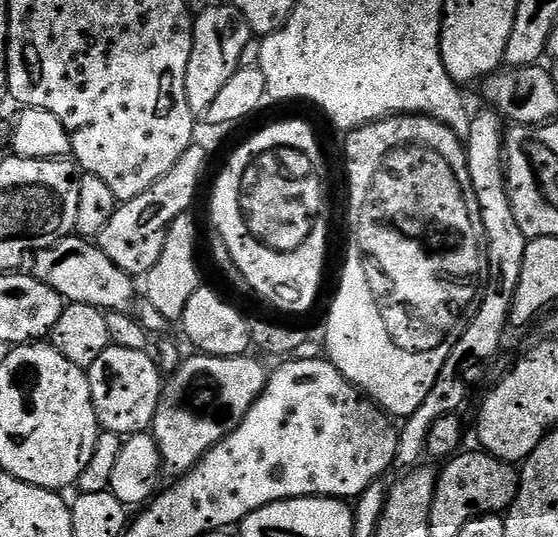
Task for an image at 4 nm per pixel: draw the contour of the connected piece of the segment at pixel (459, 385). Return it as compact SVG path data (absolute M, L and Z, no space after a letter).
M486 111L471 116L471 125L465 137L469 178L477 194L481 222L485 226L487 236L487 267L483 291L479 298L479 309L476 310L475 316L461 334L459 341L453 346L449 358L445 358L441 374L437 374L437 380L433 382L433 388L429 390L421 406L417 406L417 410L413 410L413 414L402 421L395 464L403 467L403 470L416 467L422 461L419 459L424 459L429 430L433 430L433 422L437 422L437 418L460 411L458 408L467 400L467 375L477 371L482 364L489 363L498 354L503 331L508 331L509 328L511 302L515 297L521 274L521 262L525 256L529 237L521 230L521 226L517 226L517 218L513 218L513 206L507 193L503 154L504 121L498 111Z

